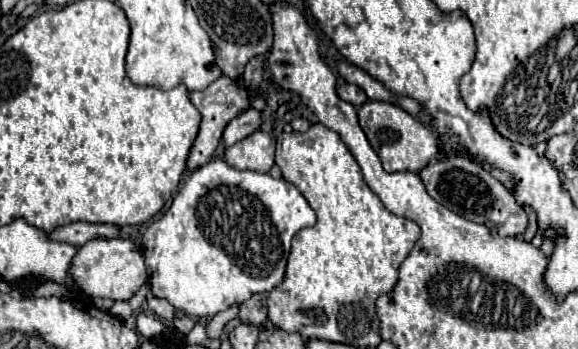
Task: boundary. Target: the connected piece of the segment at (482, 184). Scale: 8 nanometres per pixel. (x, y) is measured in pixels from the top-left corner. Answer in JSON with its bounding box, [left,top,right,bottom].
[418,156,528,236]

